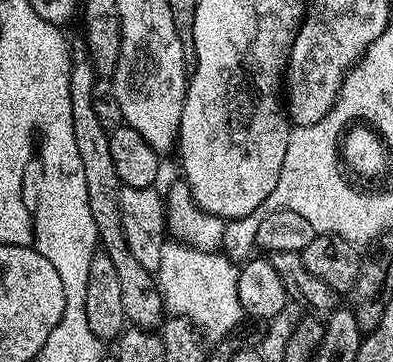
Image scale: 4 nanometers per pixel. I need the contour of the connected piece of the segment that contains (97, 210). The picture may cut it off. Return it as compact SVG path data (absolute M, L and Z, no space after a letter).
M85 49L73 51L70 67L70 121L76 136L76 152L80 152L80 164L84 164L84 180L88 184L88 208L92 208L92 220L96 220L98 240L103 251L110 254L117 272L120 289L123 293L123 312L125 321L138 328L158 328L164 321L162 293L158 290L155 275L132 256L126 246L126 237L122 231L122 213L120 196L124 189L122 181L116 176L116 167L112 164L110 131L96 120L96 111L92 109L92 92L96 75L94 66Z

